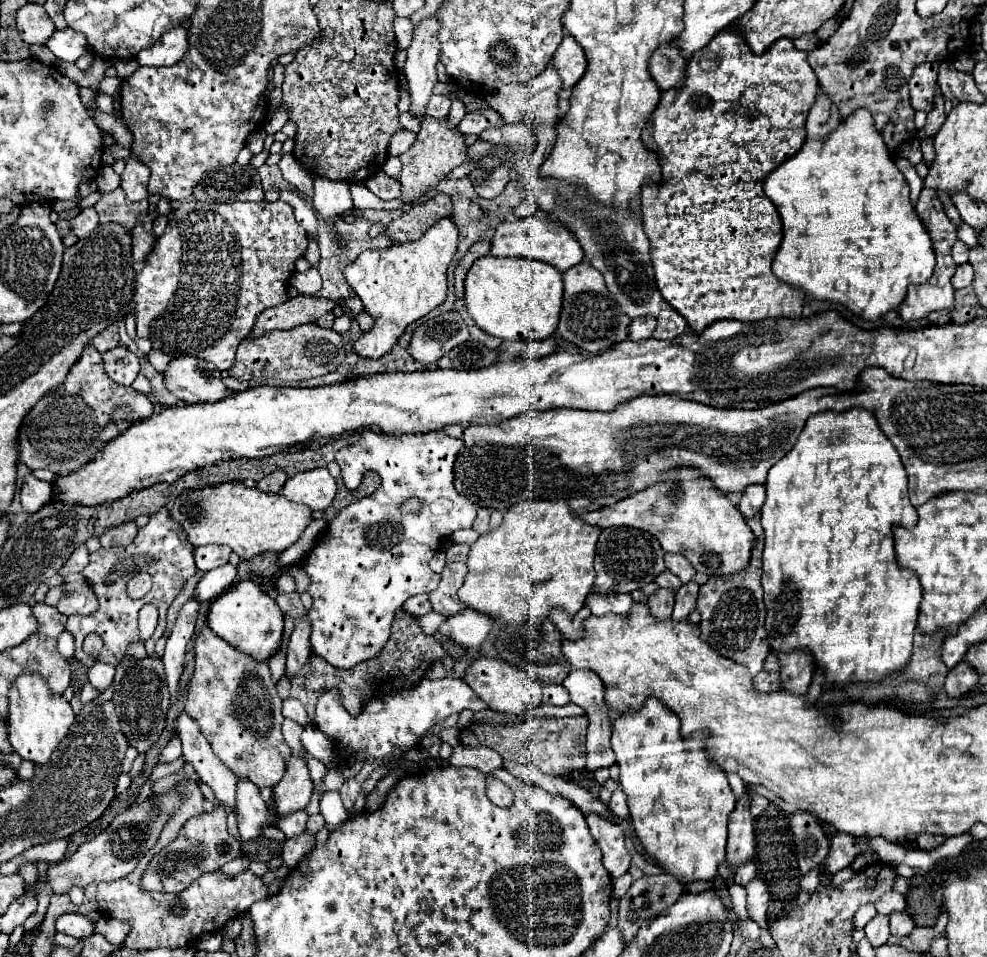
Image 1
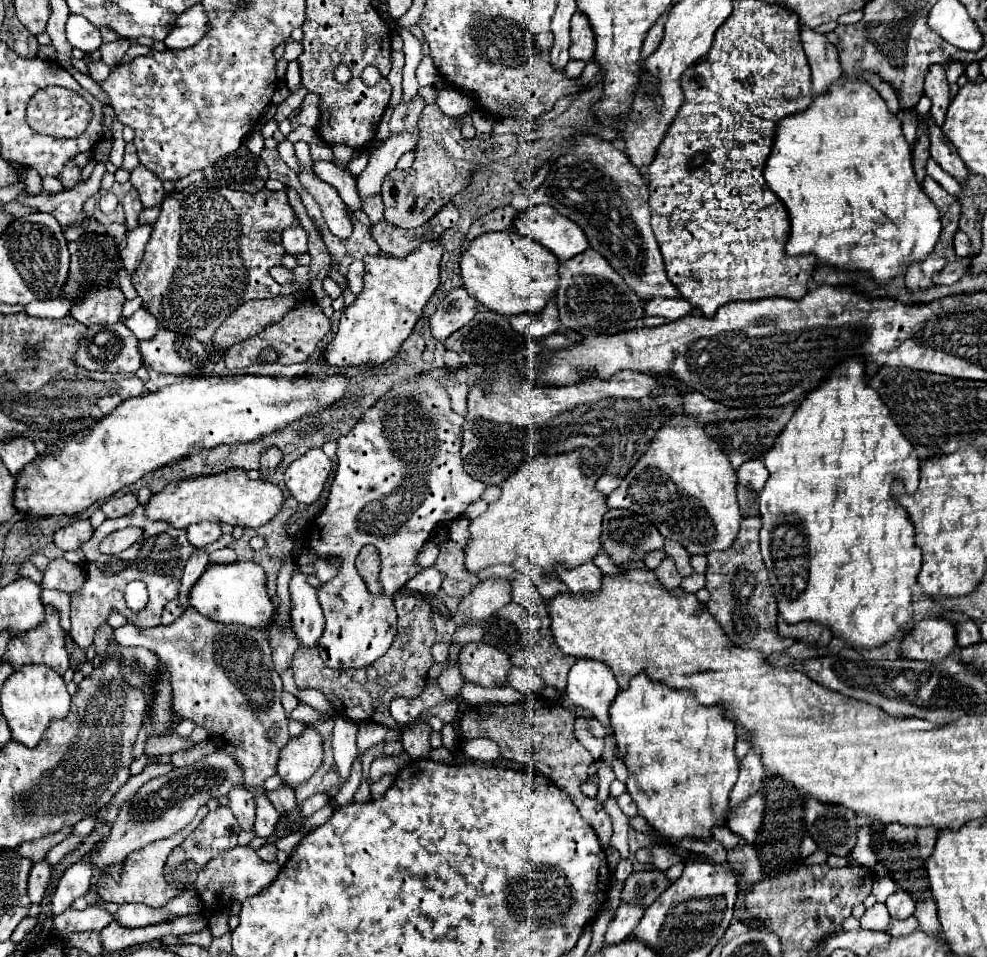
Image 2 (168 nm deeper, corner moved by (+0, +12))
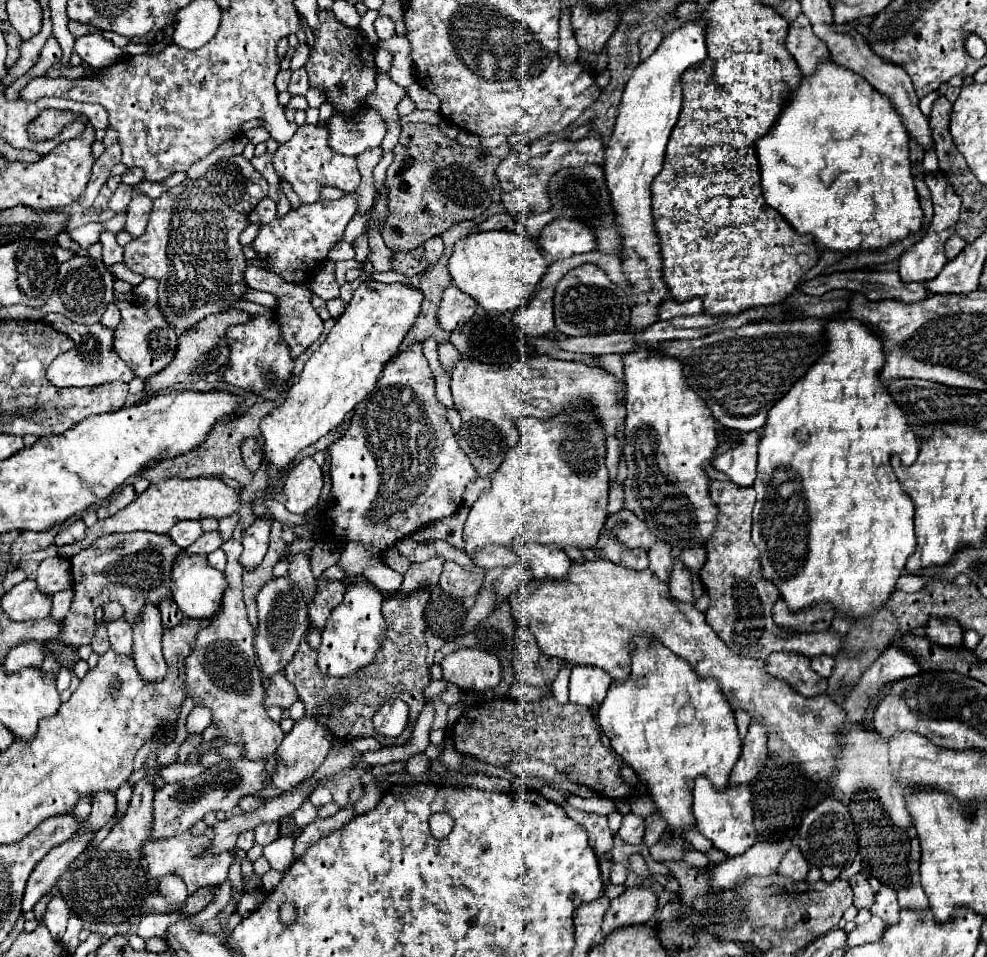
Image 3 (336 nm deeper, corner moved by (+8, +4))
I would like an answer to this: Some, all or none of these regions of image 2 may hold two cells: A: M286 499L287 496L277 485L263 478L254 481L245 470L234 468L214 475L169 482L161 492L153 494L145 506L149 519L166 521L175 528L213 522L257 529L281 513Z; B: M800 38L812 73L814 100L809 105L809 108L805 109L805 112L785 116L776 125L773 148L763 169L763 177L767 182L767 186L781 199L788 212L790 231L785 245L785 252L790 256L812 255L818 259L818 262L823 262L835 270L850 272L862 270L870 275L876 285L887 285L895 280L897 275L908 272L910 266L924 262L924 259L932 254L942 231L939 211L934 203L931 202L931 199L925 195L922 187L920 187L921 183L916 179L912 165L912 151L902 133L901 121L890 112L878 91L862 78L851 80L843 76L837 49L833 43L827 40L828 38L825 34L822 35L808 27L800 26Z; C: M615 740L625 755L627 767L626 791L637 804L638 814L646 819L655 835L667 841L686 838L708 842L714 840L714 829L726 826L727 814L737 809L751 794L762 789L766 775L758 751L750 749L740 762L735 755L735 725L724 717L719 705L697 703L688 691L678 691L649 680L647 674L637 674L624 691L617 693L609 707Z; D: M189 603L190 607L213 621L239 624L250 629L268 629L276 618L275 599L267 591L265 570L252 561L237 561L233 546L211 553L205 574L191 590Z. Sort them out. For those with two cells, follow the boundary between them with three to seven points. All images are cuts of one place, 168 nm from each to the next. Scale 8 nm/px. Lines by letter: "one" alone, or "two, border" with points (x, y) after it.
A: one
B: two, border (843, 76), (834, 82), (824, 93), (814, 96)
C: two, border (739, 762), (736, 781), (728, 793), (728, 806), (730, 809)
D: two, border (236, 561), (222, 563), (209, 564)

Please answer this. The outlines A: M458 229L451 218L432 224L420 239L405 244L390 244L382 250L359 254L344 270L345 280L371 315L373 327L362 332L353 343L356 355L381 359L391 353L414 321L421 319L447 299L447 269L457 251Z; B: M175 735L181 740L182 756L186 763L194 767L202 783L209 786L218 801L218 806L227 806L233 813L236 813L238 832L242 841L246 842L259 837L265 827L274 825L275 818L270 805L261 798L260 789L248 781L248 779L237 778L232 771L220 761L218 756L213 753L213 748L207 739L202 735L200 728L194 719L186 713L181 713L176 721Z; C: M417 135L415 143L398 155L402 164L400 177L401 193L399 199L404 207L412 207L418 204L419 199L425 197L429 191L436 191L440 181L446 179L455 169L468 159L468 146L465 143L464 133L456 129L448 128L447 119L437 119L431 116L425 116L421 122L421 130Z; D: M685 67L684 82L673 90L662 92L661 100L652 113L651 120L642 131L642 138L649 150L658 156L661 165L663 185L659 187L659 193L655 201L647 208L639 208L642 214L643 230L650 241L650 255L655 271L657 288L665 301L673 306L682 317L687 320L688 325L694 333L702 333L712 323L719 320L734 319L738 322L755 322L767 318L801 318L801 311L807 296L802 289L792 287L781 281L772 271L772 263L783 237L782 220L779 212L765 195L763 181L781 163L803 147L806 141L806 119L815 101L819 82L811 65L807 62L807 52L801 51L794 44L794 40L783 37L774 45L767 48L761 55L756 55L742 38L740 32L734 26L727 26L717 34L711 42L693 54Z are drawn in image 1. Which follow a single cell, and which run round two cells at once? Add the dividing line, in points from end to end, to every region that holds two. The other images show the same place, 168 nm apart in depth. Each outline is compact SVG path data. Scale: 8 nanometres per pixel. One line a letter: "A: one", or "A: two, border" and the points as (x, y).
A: one
B: two, border (238, 778), (235, 791), (236, 812)
C: one
D: one

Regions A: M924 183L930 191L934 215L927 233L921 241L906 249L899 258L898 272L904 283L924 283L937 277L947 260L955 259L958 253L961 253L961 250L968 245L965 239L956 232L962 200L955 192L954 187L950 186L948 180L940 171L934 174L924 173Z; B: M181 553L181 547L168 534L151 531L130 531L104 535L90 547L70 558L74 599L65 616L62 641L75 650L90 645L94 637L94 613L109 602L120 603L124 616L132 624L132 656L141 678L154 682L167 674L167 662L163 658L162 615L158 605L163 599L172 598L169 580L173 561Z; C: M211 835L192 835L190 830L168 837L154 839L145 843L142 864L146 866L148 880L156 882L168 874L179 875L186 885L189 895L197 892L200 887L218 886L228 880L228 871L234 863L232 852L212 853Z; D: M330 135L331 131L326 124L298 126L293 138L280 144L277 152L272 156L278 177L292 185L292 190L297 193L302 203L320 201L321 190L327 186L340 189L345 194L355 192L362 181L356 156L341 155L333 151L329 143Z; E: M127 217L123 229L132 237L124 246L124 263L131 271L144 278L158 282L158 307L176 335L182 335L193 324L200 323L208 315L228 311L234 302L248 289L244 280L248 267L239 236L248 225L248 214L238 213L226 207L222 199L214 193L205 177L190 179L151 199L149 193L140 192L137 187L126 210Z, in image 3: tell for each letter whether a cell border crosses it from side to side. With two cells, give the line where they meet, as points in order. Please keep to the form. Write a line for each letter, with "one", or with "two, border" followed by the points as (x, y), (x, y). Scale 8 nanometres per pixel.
A: two, border (956, 232), (944, 243), (944, 255), (947, 259)
B: two, border (157, 606), (148, 602), (141, 609), (133, 624)
C: one
D: one
E: two, border (154, 200), (144, 232), (132, 239)

